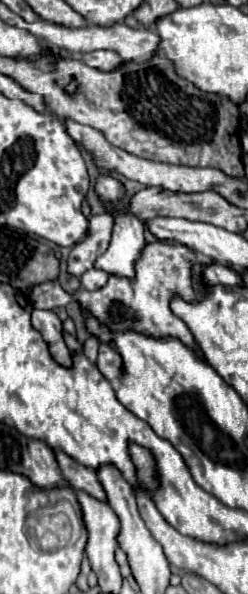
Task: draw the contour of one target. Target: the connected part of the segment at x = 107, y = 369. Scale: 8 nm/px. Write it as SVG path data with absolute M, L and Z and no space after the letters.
M100 343L98 347L98 369L106 379L122 377L122 357L110 345Z

